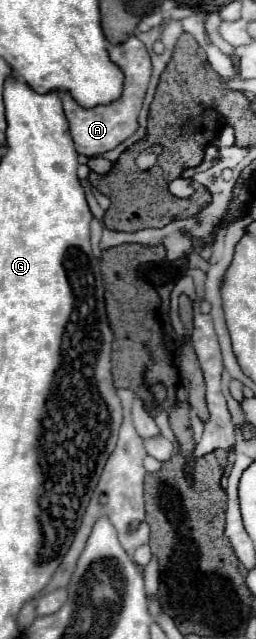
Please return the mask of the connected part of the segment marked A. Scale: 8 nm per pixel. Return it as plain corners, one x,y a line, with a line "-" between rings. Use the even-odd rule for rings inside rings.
129,37
125,43
113,45
107,51
109,51
109,59
125,75
123,95
117,101
85,109
67,91
59,93
67,121
69,121
69,127
71,127
75,149
77,149
77,153
87,155
87,157
97,157
97,155
103,155
103,153
115,149
117,145
121,145
125,139
129,139
139,129
137,117
139,117
139,111
143,107
143,99
145,99
149,77
151,77
151,57
149,57
145,45
137,37

